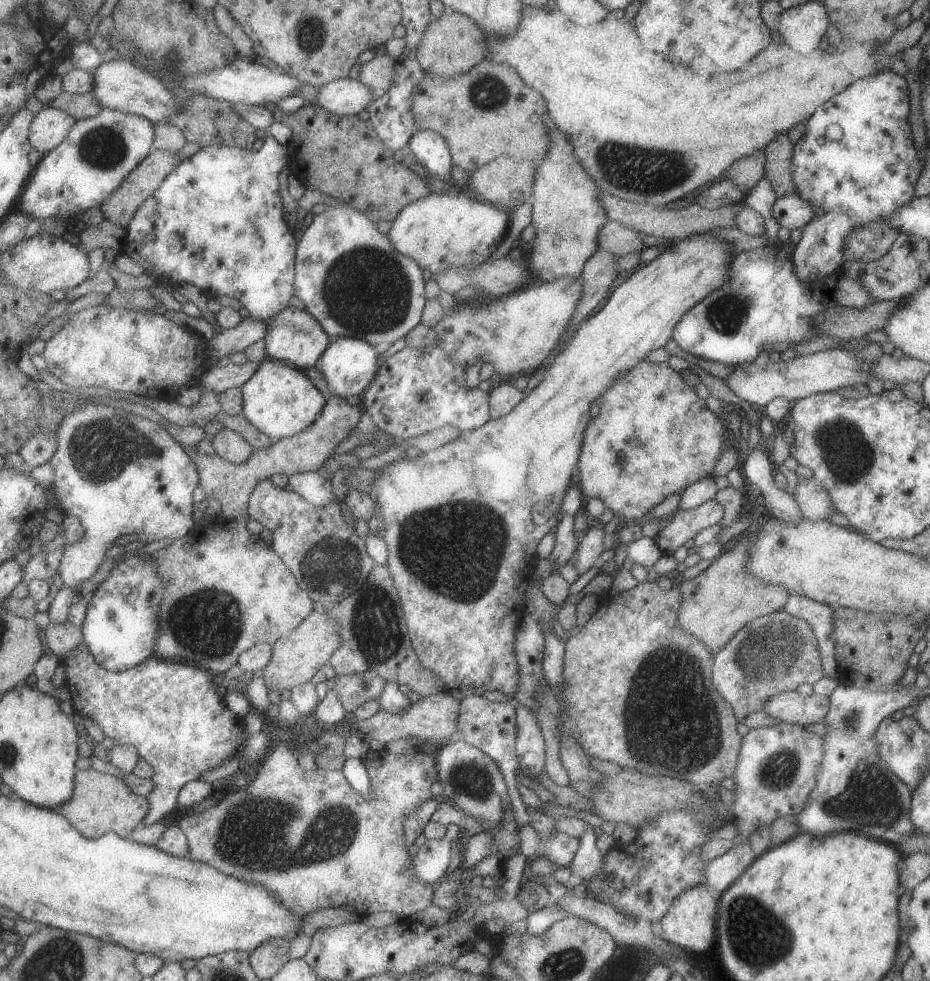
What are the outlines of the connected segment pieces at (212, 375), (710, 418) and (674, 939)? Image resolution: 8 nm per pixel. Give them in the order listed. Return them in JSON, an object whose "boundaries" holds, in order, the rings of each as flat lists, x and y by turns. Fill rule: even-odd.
{"boundaries":[[[249,360,247,364,210,364,209,370,203,376,202,389,207,388,221,395,227,390,243,387,259,370,260,364]],[[646,361,636,363,634,368,631,368,627,375,619,376,602,396,599,396,598,401,599,412,595,417,591,417,590,424,587,424,586,431,583,432,583,451,582,456,579,456,579,486,583,490,585,500,593,498,599,499,603,505,617,518,620,518,622,523,633,523,643,519,643,516,656,505,660,504,667,496,672,494,682,494,684,490,701,478,711,477,711,470,715,466,715,462,719,460,719,456,723,454,723,438,725,438,725,428,721,424,721,420,715,416,715,413,708,410,704,400,695,394,692,386,683,382,683,378,679,373,674,372,669,368,667,363,656,363]],[[699,884,677,896,667,908,667,914,660,921,663,929,660,938,679,952,689,952,689,950,705,952,715,945,715,916,717,916,717,900,707,892,706,884]]]}

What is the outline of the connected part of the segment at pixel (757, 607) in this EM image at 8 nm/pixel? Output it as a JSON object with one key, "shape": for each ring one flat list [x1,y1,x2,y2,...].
{"shape":[[742,535,713,559,713,563,703,569,701,574,691,580,677,579,677,587,681,594,681,601,675,624,687,634,693,636,699,644,703,644,713,654,723,648,733,636,749,622,783,608,790,594,785,588,763,584,761,580,753,578,745,572,747,556,745,552,749,546,749,536]]}

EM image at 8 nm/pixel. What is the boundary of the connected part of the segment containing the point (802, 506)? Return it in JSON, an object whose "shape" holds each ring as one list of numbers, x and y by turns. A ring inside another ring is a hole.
{"shape":[[813,477,797,479,792,495,803,519,828,520,832,511,831,500]]}

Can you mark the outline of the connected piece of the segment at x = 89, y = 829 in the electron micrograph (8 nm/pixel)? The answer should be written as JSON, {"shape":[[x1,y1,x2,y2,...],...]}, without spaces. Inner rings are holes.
{"shape":[[88,769,78,771,74,796,55,811,65,816,83,836,95,839,102,838,107,832,115,832,128,838,150,815,151,804,147,797,133,792,123,777]]}

